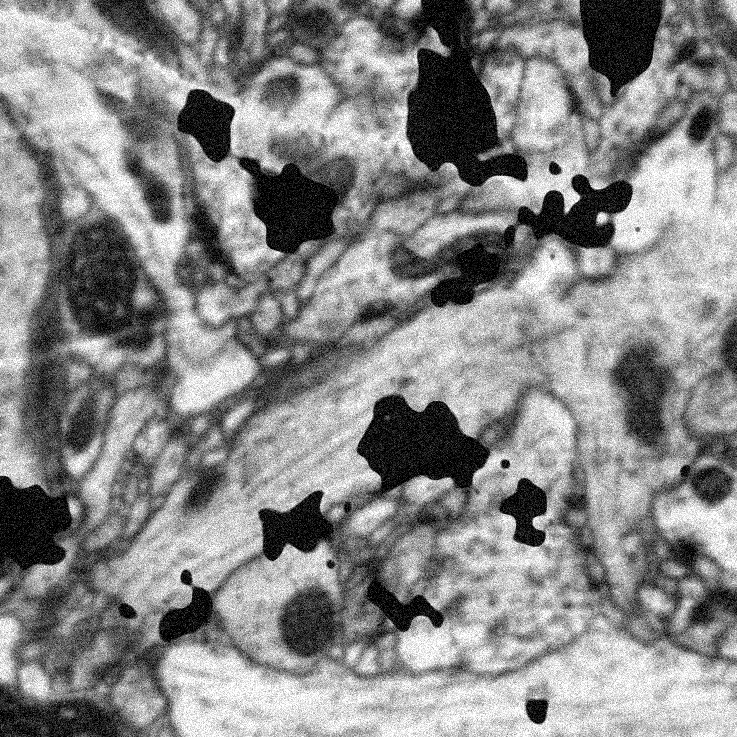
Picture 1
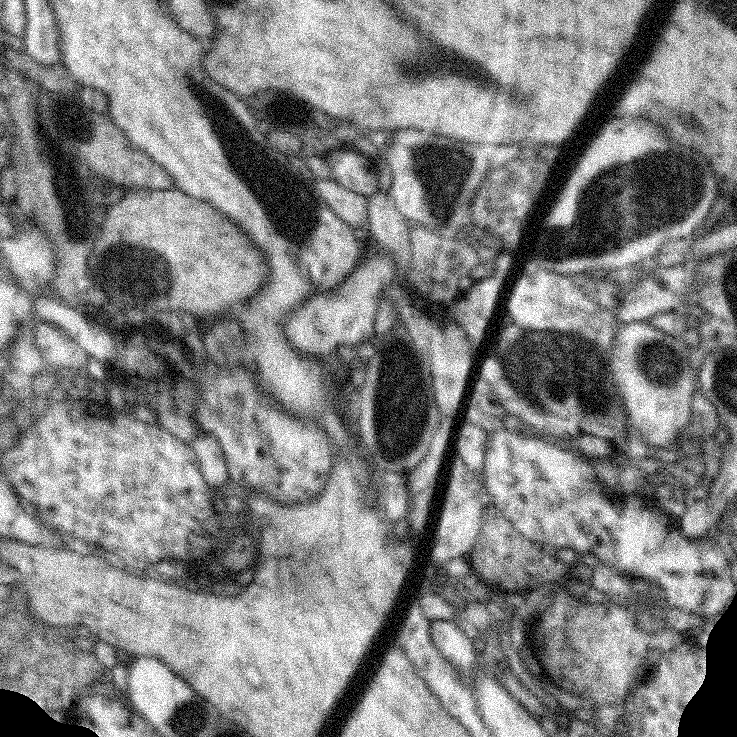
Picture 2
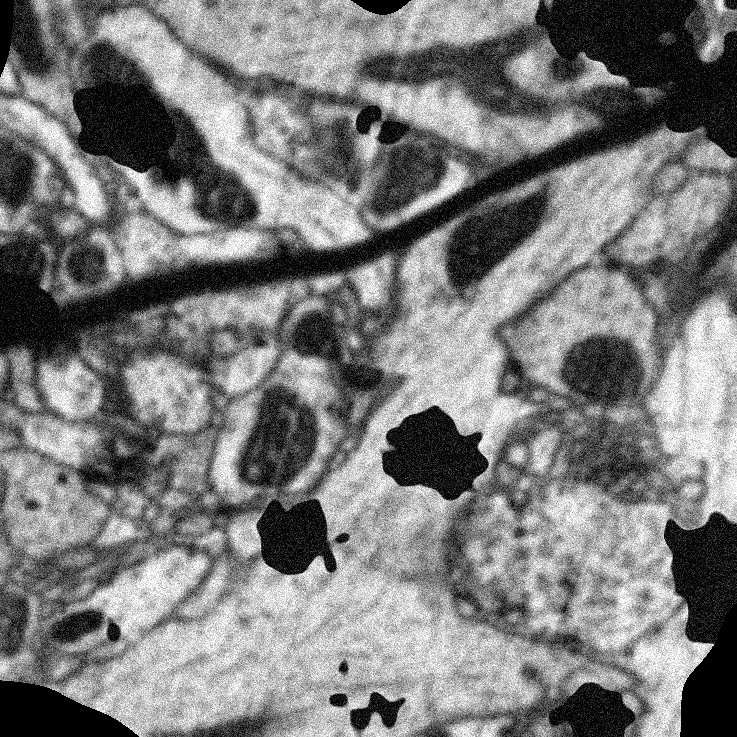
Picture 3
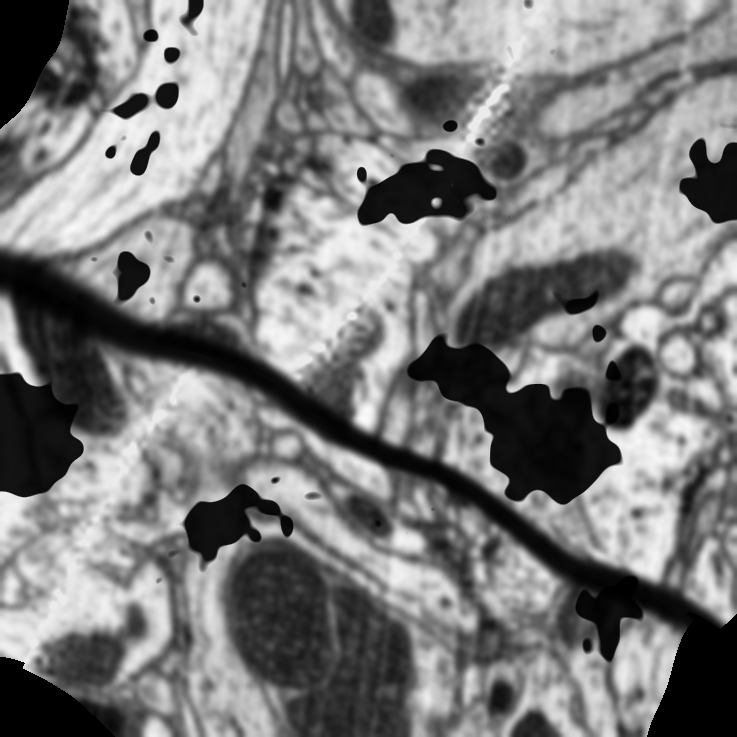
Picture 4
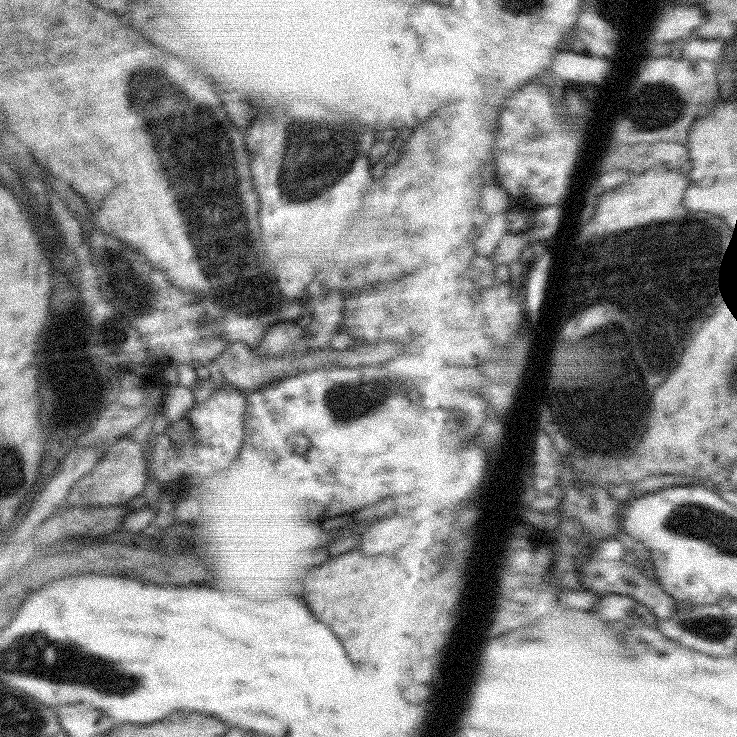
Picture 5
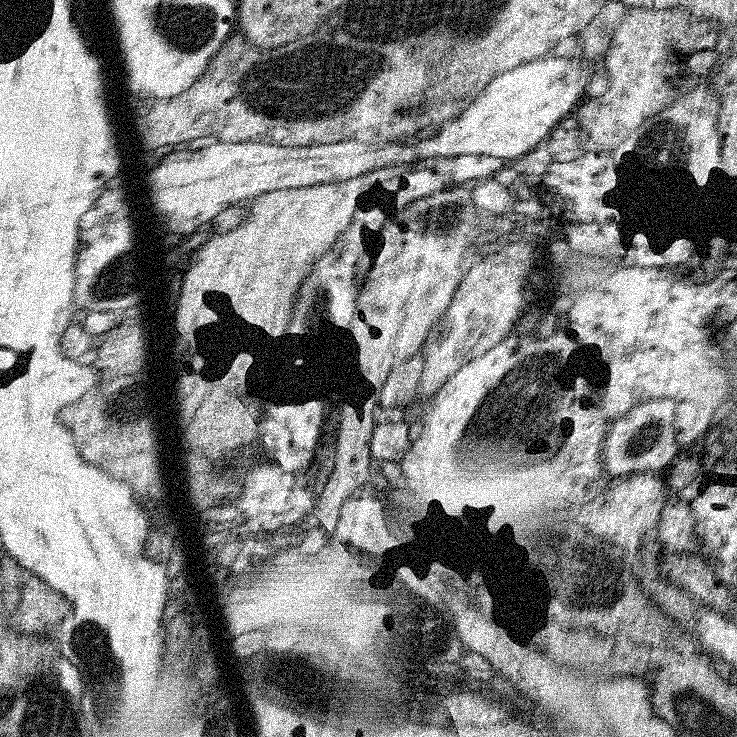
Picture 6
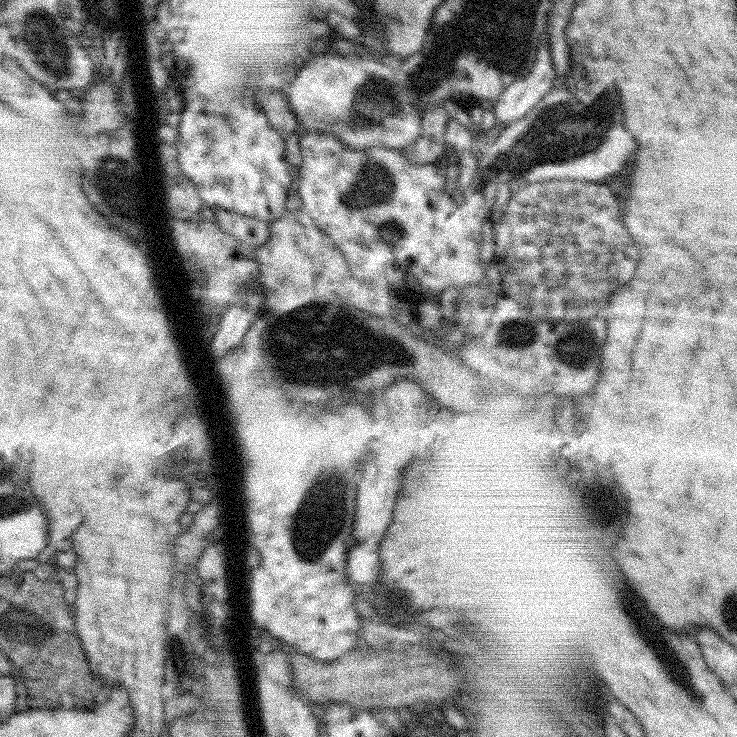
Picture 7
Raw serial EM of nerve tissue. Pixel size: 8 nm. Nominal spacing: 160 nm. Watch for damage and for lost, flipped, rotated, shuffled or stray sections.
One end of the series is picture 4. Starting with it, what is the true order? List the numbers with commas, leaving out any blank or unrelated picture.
4, 5, 6, 1, 3, 2, 7

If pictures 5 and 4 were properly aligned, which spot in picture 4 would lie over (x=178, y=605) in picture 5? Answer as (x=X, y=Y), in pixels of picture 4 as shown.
(x=222, y=90)

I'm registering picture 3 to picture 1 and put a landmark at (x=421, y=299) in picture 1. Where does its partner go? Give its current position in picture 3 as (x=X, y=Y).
(x=334, y=452)

